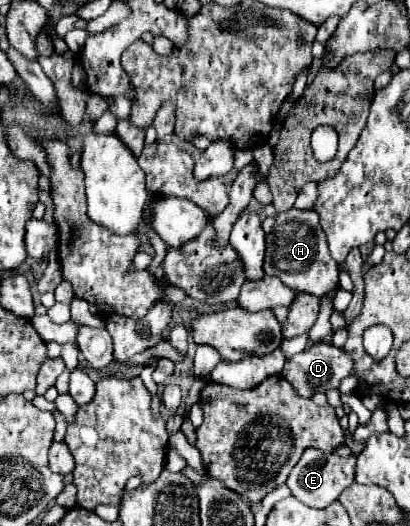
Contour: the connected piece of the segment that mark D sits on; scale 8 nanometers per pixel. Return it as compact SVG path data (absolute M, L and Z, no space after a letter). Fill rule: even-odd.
M317 342L301 354L287 358L283 376L289 380L297 396L311 398L315 392L337 388L351 374L353 360L341 348Z

